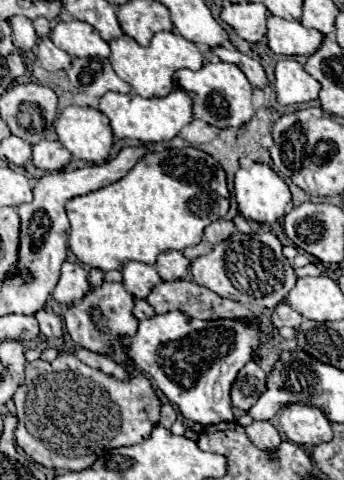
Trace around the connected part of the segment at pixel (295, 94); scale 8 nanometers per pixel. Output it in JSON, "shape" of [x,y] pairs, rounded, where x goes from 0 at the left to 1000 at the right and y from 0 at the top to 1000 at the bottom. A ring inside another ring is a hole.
{"shape":[[[860,123],[802,131],[802,198],[820,219],[924,206],[930,173]]]}

